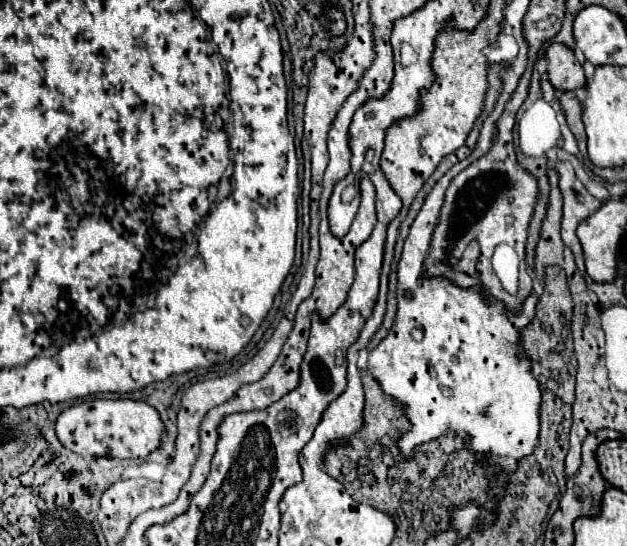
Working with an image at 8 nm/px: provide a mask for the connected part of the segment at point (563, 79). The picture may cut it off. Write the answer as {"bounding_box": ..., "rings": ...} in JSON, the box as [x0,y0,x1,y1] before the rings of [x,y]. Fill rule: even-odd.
{"bounding_box":[547,43,587,91],"rings":[[[551,43],[547,49],[547,75],[549,83],[559,91],[577,91],[587,85],[575,53],[559,43]]]}

